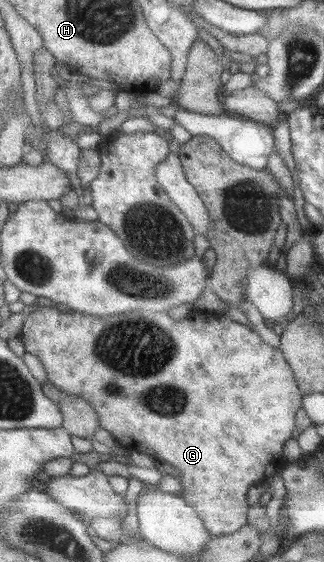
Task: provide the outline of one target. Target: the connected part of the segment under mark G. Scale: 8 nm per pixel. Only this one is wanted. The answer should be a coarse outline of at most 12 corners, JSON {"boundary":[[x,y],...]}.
{"boundary":[[196,307],[19,335],[212,536],[289,463],[283,353]]}

